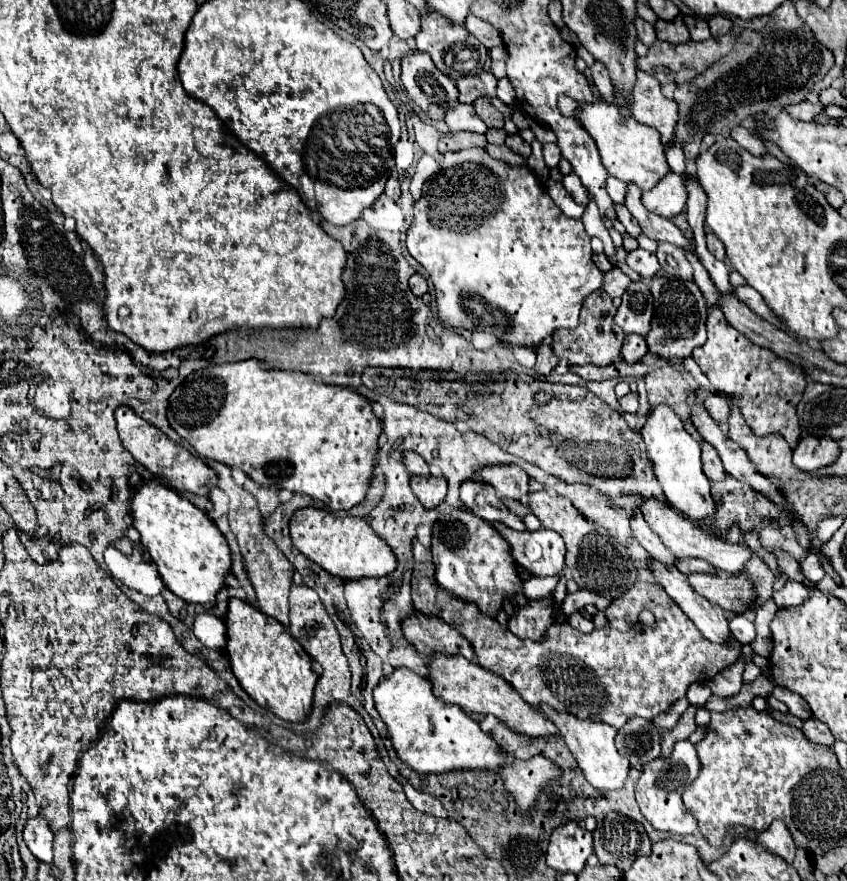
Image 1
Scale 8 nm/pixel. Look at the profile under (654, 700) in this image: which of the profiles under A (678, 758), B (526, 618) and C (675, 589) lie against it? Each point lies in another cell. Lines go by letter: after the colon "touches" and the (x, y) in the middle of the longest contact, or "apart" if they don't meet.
A: apart
B: touches (527, 638)
C: touches (689, 618)

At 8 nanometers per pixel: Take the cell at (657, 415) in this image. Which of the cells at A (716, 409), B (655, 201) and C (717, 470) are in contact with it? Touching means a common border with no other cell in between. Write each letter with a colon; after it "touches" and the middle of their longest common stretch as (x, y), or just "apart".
A: apart
B: apart
C: touches (702, 464)

